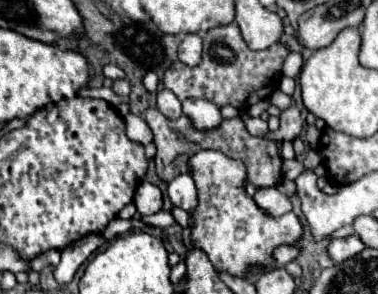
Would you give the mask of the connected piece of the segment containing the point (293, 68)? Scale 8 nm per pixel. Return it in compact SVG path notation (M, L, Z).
M290 53L288 57L286 57L286 61L284 61L284 65L282 65L282 73L286 75L286 77L296 77L298 73L300 73L300 69L302 69L302 63L304 63L304 59L302 59L302 55L300 53Z

